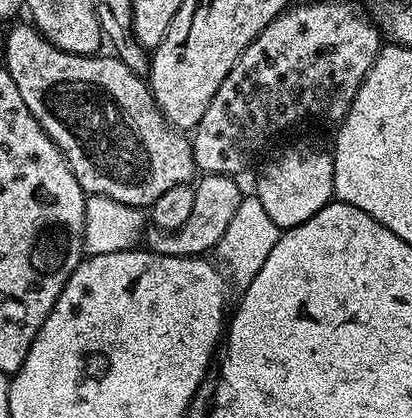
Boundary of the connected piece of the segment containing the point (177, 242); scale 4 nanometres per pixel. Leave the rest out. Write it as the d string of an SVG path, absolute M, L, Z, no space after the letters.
M203 174L198 177L194 185L195 197L193 198L193 211L189 218L181 222L179 228L164 230L154 226L148 227L145 232L146 247L157 254L166 256L198 256L202 257L207 251L215 250L221 242L222 235L229 227L233 214L241 205L245 197L244 190L239 189L240 181L234 176L221 174Z

